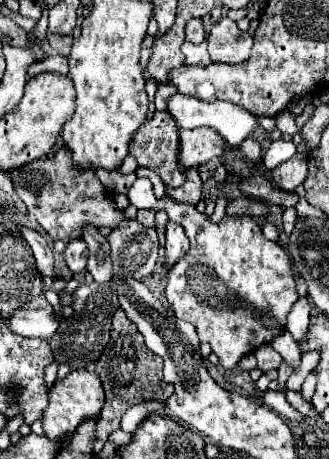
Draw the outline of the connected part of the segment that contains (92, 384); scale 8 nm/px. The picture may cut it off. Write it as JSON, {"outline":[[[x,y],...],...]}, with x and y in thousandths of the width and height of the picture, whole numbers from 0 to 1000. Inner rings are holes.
{"outline":[[[261,804],[213,808],[195,826],[176,826],[146,847],[146,887],[128,895],[128,930],[140,952],[188,956],[201,948],[219,948],[249,917],[298,904],[310,895],[310,882],[316,882],[316,847],[304,821]]]}

